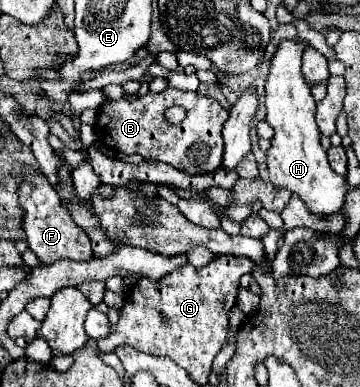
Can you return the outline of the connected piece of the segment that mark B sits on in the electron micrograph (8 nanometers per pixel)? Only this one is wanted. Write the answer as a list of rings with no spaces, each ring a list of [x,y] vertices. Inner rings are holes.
[[[168,86],[164,92],[148,92],[134,102],[128,96],[120,100],[104,100],[98,108],[98,120],[94,124],[98,144],[112,152],[140,154],[146,160],[166,162],[186,174],[206,174],[214,172],[222,164],[222,128],[228,118],[228,112],[220,106],[216,98],[202,96],[198,92],[182,92],[174,86]],[[172,104],[178,104],[186,110],[186,120],[178,126],[172,126],[164,120],[164,110]]]

